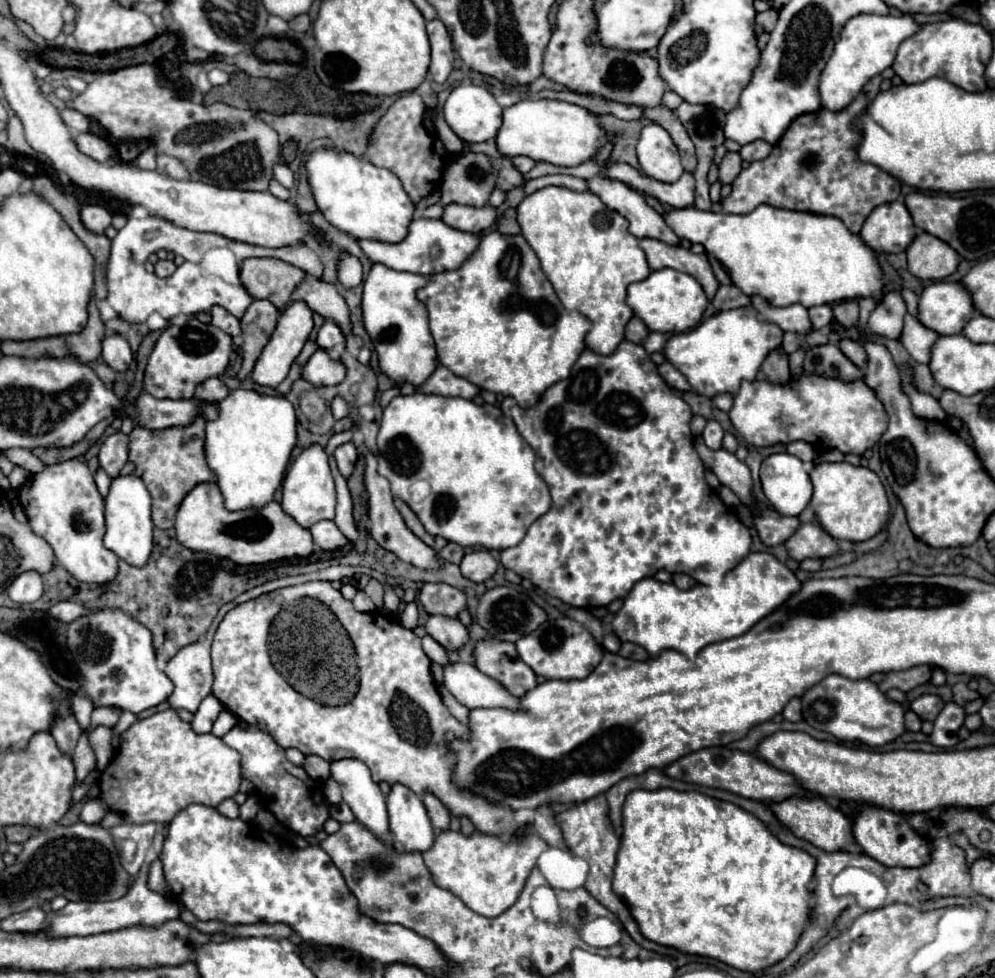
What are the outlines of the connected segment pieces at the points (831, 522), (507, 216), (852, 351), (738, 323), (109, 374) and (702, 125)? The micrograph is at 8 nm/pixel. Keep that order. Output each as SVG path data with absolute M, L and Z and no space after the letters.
M823 462L811 470L813 498L811 508L815 510L821 526L837 540L863 542L879 534L889 520L889 500L879 476L863 466L851 466L847 462L829 464Z
M513 208L505 210L503 216L499 218L499 226L497 230L501 234L509 234L509 236L515 236L515 234L521 234L521 226L517 224L517 212Z
M843 338L843 340L839 342L839 348L843 350L843 354L845 354L855 366L859 366L861 370L867 370L867 354L865 354L865 350L863 350L863 346L861 346L859 342L855 342L855 340L851 340L851 338Z
M745 306L719 312L701 322L697 328L671 336L665 344L663 354L681 374L687 374L687 380L697 394L705 394L707 398L713 398L717 394L735 396L743 380L755 380L763 360L775 348L779 348L781 342L783 330L779 330L779 326L771 322L761 322L757 318L757 310L753 306Z
M93 362L91 364L95 374L101 378L101 382L107 386L107 388L113 388L113 382L115 382L115 370L111 370L107 364L103 362Z
M683 102L677 110L677 116L681 124L685 126L689 138L693 140L697 148L697 168L695 168L695 208L699 210L711 210L711 198L709 198L709 184L707 184L707 172L713 162L715 146L723 144L723 124L725 124L725 112L717 110L713 106L703 104L689 104Z

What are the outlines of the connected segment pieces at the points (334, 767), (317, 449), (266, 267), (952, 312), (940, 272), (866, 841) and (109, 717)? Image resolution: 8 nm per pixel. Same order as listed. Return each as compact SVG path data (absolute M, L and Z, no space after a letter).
M339 760L339 762L331 762L331 776L335 782L339 782L341 792L343 792L343 802L349 804L349 808L353 810L355 818L359 824L363 824L365 828L369 828L381 842L391 846L391 838L389 838L389 818L387 818L387 808L385 808L385 796L381 794L379 786L371 780L371 774L367 770L367 766L363 766L363 762L359 760Z
M313 444L305 448L289 468L285 480L283 480L283 500L281 508L285 514L289 514L301 528L311 528L313 524L321 520L333 520L335 518L335 482L329 468L327 454L321 446Z
M249 258L241 264L241 282L245 290L255 298L267 298L277 308L287 304L291 292L303 280L303 270L275 258Z
M933 282L927 286L919 300L919 322L937 334L961 334L963 326L973 318L973 298L971 292L959 282Z
M921 232L907 248L909 272L921 280L943 280L957 270L959 256L947 242Z
M867 806L859 812L859 816L853 818L853 836L857 844L863 848L863 852L883 866L899 866L899 868L921 868L931 862L931 846L927 838L917 834L905 820L903 814L879 808L879 806Z
M109 706L95 708L93 716L91 716L91 728L95 728L95 726L109 726L109 728L113 728L117 724L117 720L119 720L119 714L121 714L119 708L109 708Z

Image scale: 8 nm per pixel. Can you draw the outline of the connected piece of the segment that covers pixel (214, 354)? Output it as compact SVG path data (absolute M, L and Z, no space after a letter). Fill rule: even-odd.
M189 318L185 326L171 324L159 336L147 368L143 388L153 398L169 398L169 400L191 400L195 396L195 388L207 378L219 378L225 372L229 356L233 352L233 338L223 334L213 324L203 324L195 318Z

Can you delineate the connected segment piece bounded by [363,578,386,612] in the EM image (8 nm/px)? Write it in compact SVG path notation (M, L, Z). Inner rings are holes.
M372 578L363 588L363 590L368 596L372 597L372 601L374 602L377 609L385 612L383 610L383 594L386 591L384 586L378 580Z

